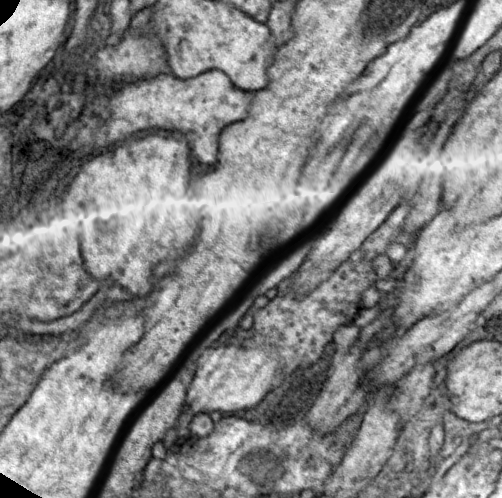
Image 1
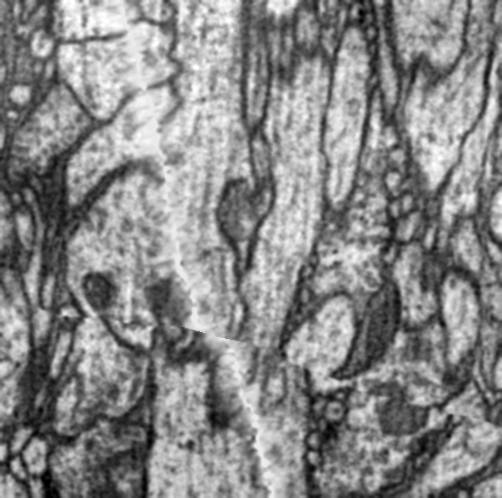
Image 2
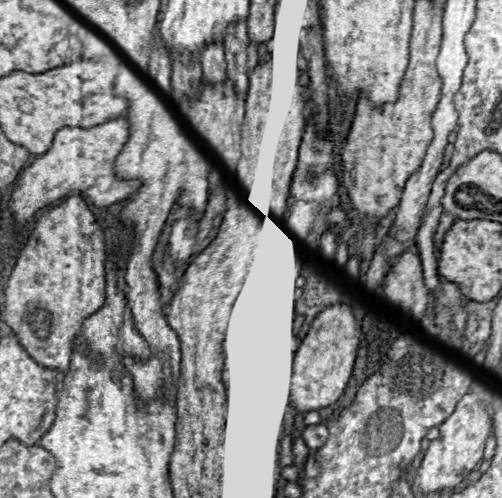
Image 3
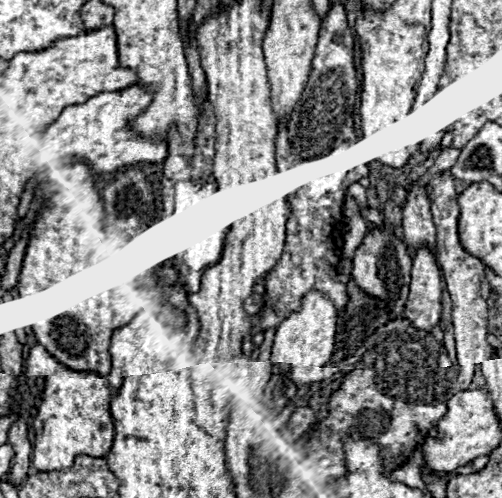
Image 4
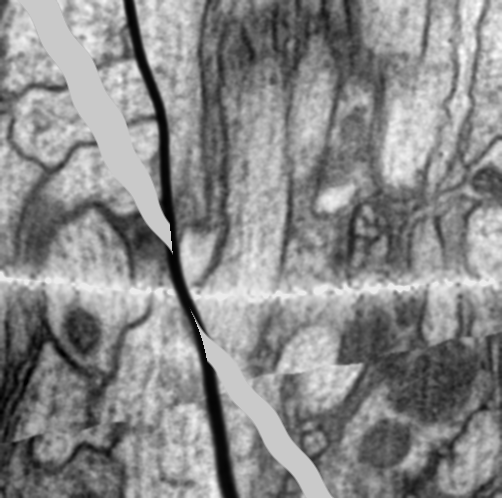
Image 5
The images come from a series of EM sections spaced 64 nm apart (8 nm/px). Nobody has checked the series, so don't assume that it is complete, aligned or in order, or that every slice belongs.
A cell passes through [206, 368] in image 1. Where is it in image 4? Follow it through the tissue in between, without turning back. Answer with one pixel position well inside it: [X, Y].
[304, 344]

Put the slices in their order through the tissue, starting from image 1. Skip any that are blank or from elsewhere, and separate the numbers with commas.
1, 2, 3, 5, 4

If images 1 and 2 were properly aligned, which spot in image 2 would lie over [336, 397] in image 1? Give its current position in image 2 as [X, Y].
[412, 310]

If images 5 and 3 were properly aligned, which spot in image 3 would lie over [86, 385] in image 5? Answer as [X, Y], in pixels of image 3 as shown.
[44, 374]

